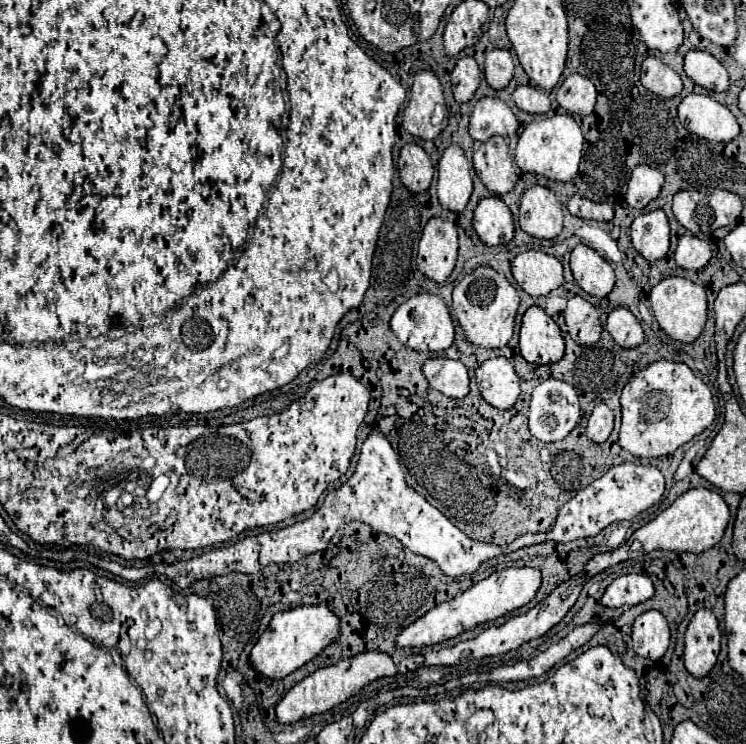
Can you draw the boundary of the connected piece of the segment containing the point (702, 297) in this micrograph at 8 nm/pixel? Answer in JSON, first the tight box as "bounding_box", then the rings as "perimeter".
{"bounding_box":[649,277,707,343],"perimeter":[[[667,277],[659,281],[649,295],[649,303],[653,309],[653,315],[659,323],[659,327],[673,339],[681,343],[693,343],[701,331],[705,329],[707,319],[707,295],[701,285],[695,285],[689,279],[683,277]]]}

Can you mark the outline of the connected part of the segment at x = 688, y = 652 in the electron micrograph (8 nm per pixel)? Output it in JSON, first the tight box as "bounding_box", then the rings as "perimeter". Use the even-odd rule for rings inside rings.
{"bounding_box":[685,609,719,679],"perimeter":[[[699,609],[685,631],[685,669],[697,679],[709,675],[709,671],[717,663],[719,649],[719,623],[711,609]]]}

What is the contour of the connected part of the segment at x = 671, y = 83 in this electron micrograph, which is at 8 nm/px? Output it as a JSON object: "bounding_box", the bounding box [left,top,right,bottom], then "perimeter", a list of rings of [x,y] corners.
{"bounding_box":[641,55,683,99],"perimeter":[[[653,55],[643,61],[641,85],[645,85],[645,89],[649,89],[655,95],[665,97],[665,99],[679,95],[683,89],[681,77],[671,67],[667,67],[661,59],[657,59]]]}

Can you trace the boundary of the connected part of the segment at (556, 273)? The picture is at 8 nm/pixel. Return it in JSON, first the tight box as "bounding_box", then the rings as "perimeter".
{"bounding_box":[511,251,563,297],"perimeter":[[[543,251],[519,253],[511,263],[517,285],[531,297],[549,295],[563,283],[563,265],[557,257]]]}

